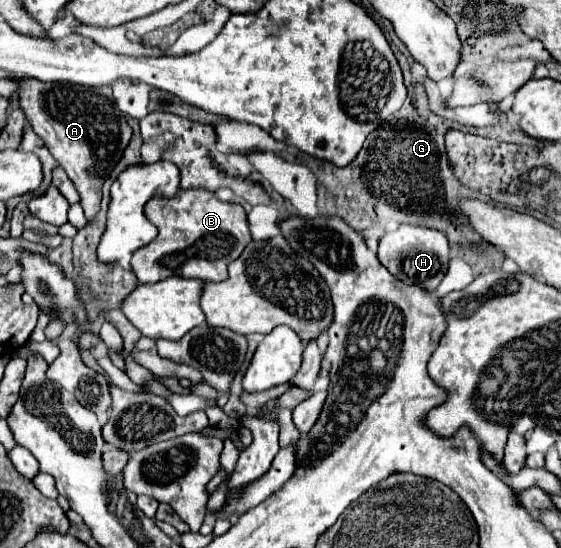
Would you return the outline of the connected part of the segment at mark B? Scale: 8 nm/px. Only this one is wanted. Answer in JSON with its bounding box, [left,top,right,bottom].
[131,189,251,283]

